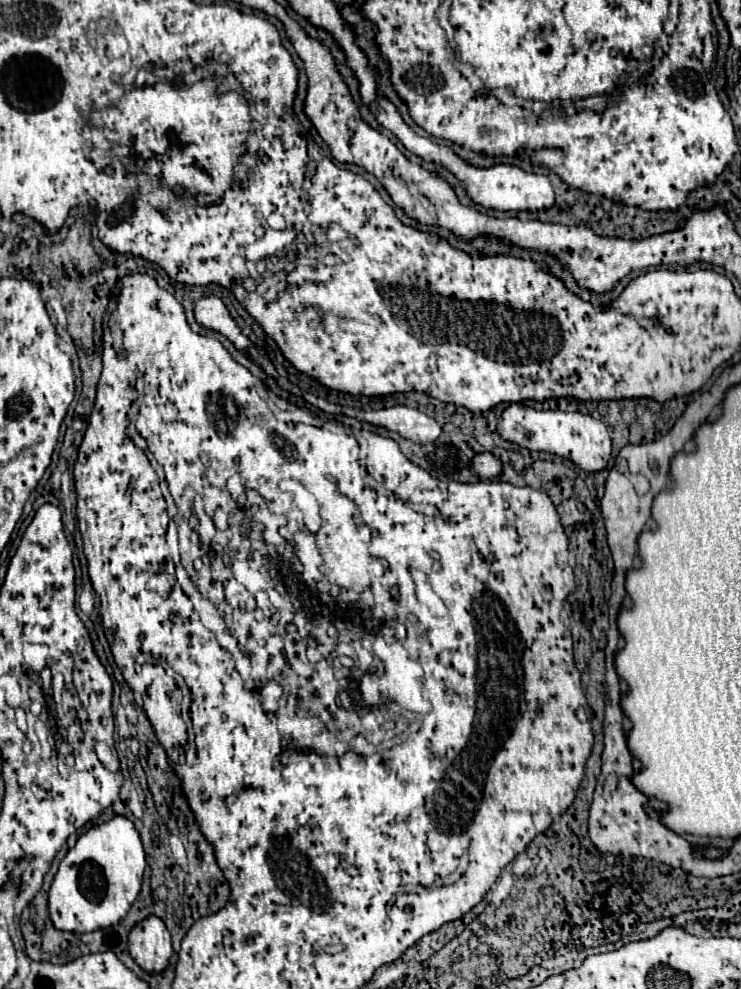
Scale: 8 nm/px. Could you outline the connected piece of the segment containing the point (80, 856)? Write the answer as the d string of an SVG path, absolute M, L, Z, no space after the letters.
M112 817L108 823L82 833L60 861L48 891L48 911L54 927L68 933L90 933L118 925L140 893L144 867L146 857L140 835L126 817Z

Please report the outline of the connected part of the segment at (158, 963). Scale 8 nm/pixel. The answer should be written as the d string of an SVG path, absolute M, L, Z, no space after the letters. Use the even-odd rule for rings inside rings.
M148 917L134 925L128 937L132 959L148 973L162 973L172 957L170 933L162 919Z

